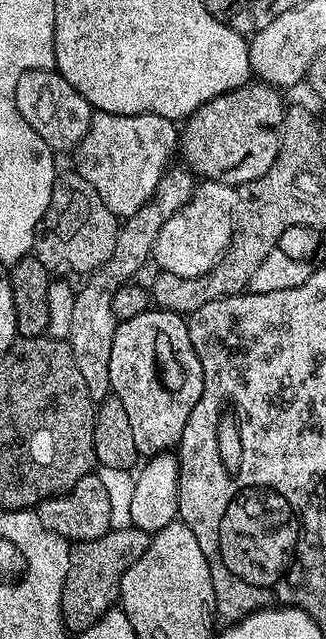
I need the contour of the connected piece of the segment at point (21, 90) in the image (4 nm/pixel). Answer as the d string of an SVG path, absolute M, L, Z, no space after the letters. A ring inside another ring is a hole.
M35 69L21 77L16 88L16 106L20 114L42 135L42 139L57 154L79 150L84 137L92 130L94 110L87 101L59 72L51 69Z

